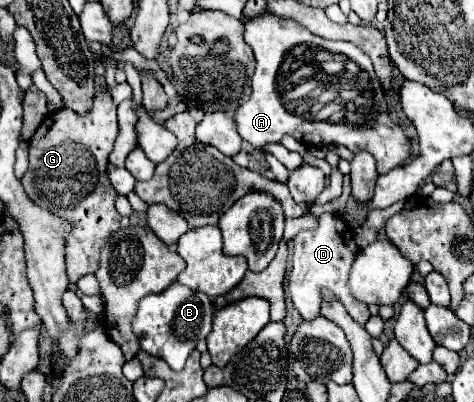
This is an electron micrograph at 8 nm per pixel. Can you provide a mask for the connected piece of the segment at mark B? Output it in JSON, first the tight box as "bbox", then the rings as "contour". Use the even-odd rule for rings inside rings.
{"bbox":[132,282,214,370],"contour":[[[174,282],[164,292],[150,294],[140,302],[138,314],[132,326],[134,326],[134,334],[138,336],[142,350],[146,350],[152,356],[164,358],[172,370],[180,370],[188,354],[212,330],[212,318],[214,318],[214,306],[206,294],[194,292]]]}

